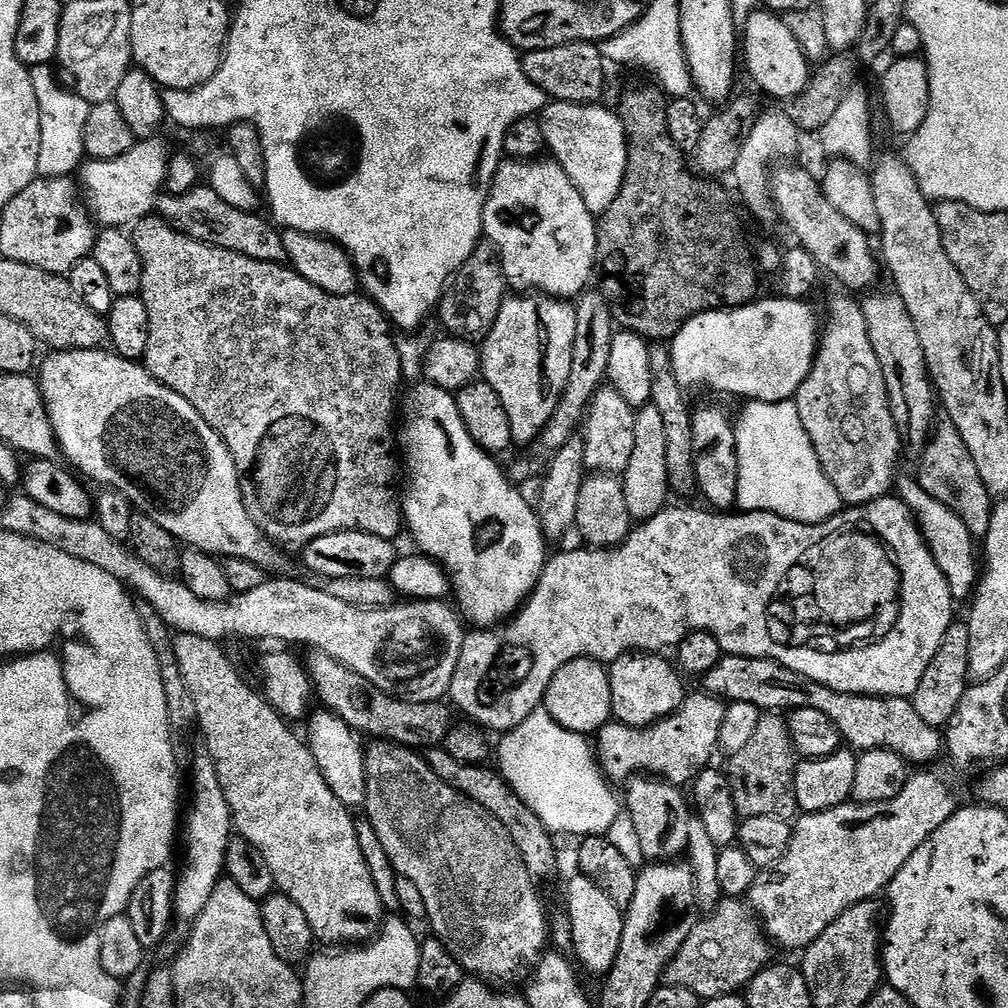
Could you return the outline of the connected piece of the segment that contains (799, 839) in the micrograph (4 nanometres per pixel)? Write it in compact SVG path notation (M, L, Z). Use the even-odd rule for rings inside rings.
M922 770L920 774L913 773L903 788L901 794L892 798L890 802L870 803L870 804L857 804L849 802L840 804L838 807L831 808L828 811L820 811L815 813L803 813L793 825L791 844L788 847L787 854L785 854L778 863L773 864L771 867L761 869L755 878L754 886L748 895L748 902L752 910L762 919L762 926L768 938L775 945L782 945L786 948L797 948L803 950L809 945L813 944L818 937L821 936L823 930L827 926L832 925L837 918L839 918L847 909L858 902L877 897L882 891L885 891L892 880L897 876L902 866L906 864L913 856L914 851L926 842L926 838L930 838L930 834L938 830L942 823L949 820L950 817L956 812L958 802L954 800L951 790L946 786L945 782L936 774L928 772L932 770Z

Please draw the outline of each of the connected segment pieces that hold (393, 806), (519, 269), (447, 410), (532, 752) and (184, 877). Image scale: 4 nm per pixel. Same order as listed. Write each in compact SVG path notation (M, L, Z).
M372 742L372 745L369 743L365 751L365 774L368 779L368 793L363 807L366 811L368 810L370 827L378 834L397 877L414 882L414 886L418 886L418 890L421 891L422 902L426 906L426 920L427 923L432 923L432 928L436 931L433 932L435 939L444 944L465 973L485 982L516 980L524 971L527 973L546 951L544 943L548 944L550 940L550 920L548 916L544 917L544 904L540 901L539 894L536 893L537 881L530 874L514 838L510 838L510 830L506 830L506 826L502 826L502 822L493 812L486 810L469 796L464 796L458 790L454 790L454 786L450 786L438 774L434 774L427 759L411 747L391 742Z
M554 158L505 159L494 174L484 207L484 236L500 251L504 279L509 289L520 294L533 292L557 298L579 297L585 291L583 288L591 282L592 271L598 268L597 223L597 217L586 206L582 194L578 194L578 186L570 182L566 170L562 170Z
M421 382L417 388L409 392L407 389L402 400L398 444L402 452L408 455L409 484L408 493L402 496L402 511L407 531L412 531L420 547L417 549L443 565L454 587L455 603L469 625L472 623L472 626L483 630L505 623L520 611L521 604L536 588L550 555L533 501L531 504L511 484L513 481L506 472L504 477L503 470L496 465L495 455L478 447L466 430L466 422L462 422L455 395L437 384Z
M541 706L532 711L526 722L503 733L499 740L500 745L496 744L494 748L494 760L500 763L500 775L522 798L524 804L548 827L549 832L561 832L564 836L576 836L575 838L608 835L610 826L622 811L622 800L612 793L613 785L600 769L593 745L587 735L558 726L558 722L554 722L554 718L550 718L547 710Z
M207 754L197 755L190 765L192 772L192 805L188 808L188 817L182 820L182 840L184 836L184 873L179 873L176 882L176 899L174 901L174 916L177 921L195 922L206 904L214 894L216 887L225 875L228 848L234 841L234 817L232 808L228 805L228 796L224 793L222 782L218 778L216 763Z

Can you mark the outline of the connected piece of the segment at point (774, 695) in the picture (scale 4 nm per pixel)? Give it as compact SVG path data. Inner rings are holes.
M727 654L721 655L718 666L703 676L702 688L725 702L753 703L768 714L784 714L793 708L822 710L838 726L843 743L860 752L889 748L912 766L928 766L931 760L939 758L940 752L942 756L941 729L922 722L911 699L902 696L856 696L852 692L839 692L773 660Z

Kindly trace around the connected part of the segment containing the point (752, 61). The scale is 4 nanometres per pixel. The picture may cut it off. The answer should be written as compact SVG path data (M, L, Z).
M757 10L742 28L742 64L748 67L752 80L770 96L787 102L802 94L810 77L810 62L798 46L798 38L790 34L783 15L771 10Z

